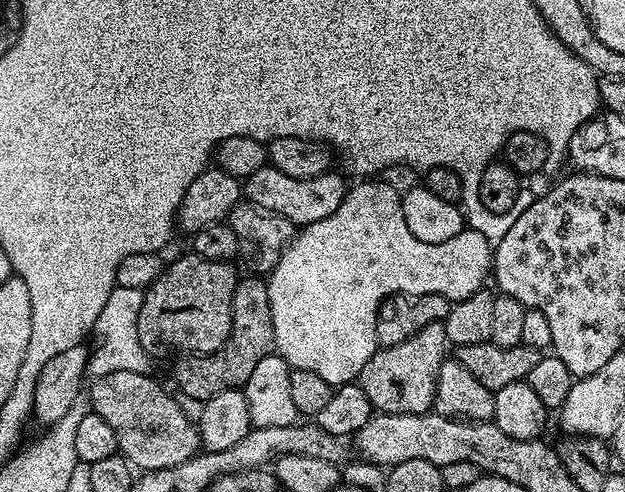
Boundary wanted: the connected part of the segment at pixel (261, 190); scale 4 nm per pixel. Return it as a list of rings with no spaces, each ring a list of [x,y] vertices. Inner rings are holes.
[[[264,166],[251,173],[244,180],[243,195],[246,200],[255,205],[263,205],[263,209],[271,209],[271,213],[279,213],[287,217],[298,228],[306,227],[308,223],[321,221],[329,217],[343,201],[347,190],[347,182],[341,175],[326,173],[310,179],[296,179],[287,177],[287,173],[279,173],[279,169]]]

